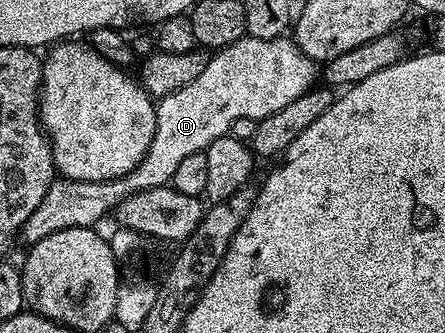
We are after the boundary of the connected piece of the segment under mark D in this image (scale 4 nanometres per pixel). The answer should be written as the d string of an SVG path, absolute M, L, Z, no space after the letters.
M245 36L236 43L228 47L217 50L207 60L204 71L188 83L188 87L180 87L180 91L172 91L172 95L161 98L156 105L156 131L152 135L152 143L140 159L140 163L128 175L108 179L107 181L73 181L64 176L59 176L48 187L44 199L40 199L40 207L24 224L20 230L21 240L26 240L27 246L34 245L40 239L52 235L56 231L64 231L72 227L88 229L97 226L101 217L106 217L115 212L118 204L128 195L136 195L136 191L148 191L152 187L161 185L170 185L173 176L176 175L176 169L180 166L188 155L196 155L205 151L216 139L227 136L230 129L237 121L250 121L257 123L264 120L265 117L278 112L292 103L302 94L308 93L316 81L316 65L305 57L293 40L285 36L276 39L256 39L252 36Z

